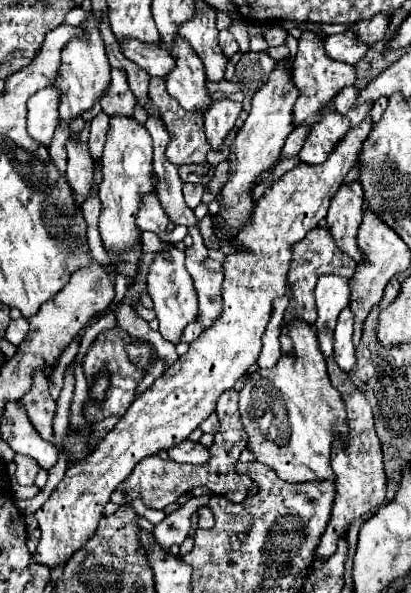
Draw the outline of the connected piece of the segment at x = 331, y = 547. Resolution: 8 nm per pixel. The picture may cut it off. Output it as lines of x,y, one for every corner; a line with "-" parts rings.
332,329
318,331
318,343
320,343
320,351
328,363
330,381
342,393
342,401
344,401
346,411
348,411
350,443
348,443
348,449
334,449
334,453
332,453
332,469
336,473
336,501
332,507
330,525
322,533
322,539
314,551
314,559
320,559
320,561
324,561
336,553
338,539
348,533
348,527
354,519
362,517
364,513
376,511
386,501
386,475
384,475
384,465
382,465
380,441
378,441
376,431
374,431
372,409
370,409
366,397
356,389
352,379
342,369
338,369
334,355
332,355
332,343
334,343
332,335
334,335

